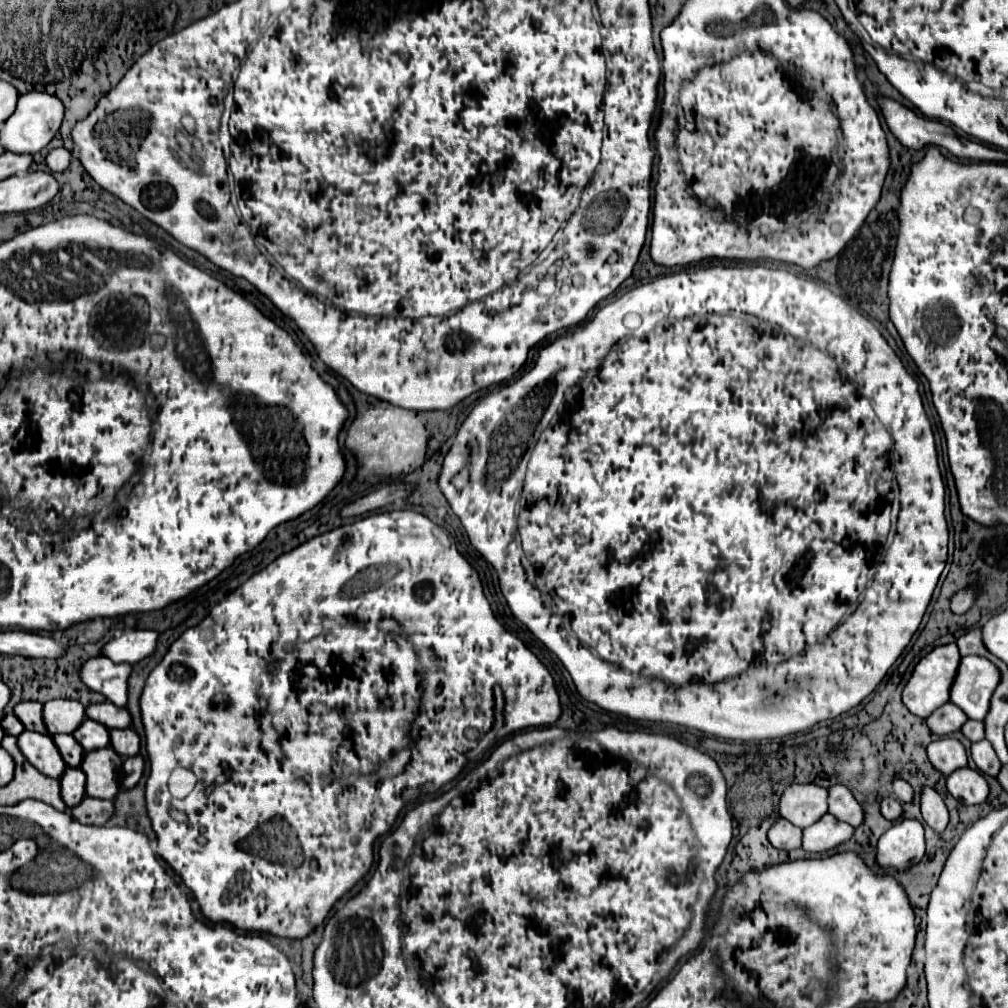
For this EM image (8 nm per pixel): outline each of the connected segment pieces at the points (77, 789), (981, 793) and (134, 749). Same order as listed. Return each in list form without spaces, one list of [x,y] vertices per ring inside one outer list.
[[[67,768],[61,778],[61,794],[69,808],[75,808],[85,798],[85,774],[81,768]]]
[[[959,768],[947,778],[947,790],[949,794],[959,800],[961,804],[973,806],[981,804],[989,796],[989,784],[987,780],[971,768]]]
[[[133,728],[111,730],[111,748],[117,750],[117,754],[135,756],[139,752],[139,746],[141,746],[139,734]]]

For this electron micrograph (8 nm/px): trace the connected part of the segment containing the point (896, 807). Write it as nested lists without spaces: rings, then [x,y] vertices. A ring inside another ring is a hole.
[[[883,798],[883,802],[881,802],[881,814],[883,814],[887,820],[895,822],[895,820],[901,818],[903,806],[901,806],[901,802],[895,800],[895,798]]]

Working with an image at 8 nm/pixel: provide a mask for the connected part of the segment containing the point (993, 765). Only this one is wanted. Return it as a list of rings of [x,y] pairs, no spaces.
[[[981,740],[971,746],[971,756],[977,764],[977,768],[989,776],[997,776],[1001,770],[1001,762],[993,750],[993,746],[987,740]]]

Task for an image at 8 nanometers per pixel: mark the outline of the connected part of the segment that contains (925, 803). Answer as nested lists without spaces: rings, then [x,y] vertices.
[[[925,788],[925,792],[921,794],[921,814],[925,824],[931,826],[937,834],[941,834],[949,824],[947,806],[933,788]]]

